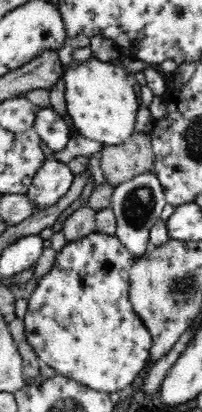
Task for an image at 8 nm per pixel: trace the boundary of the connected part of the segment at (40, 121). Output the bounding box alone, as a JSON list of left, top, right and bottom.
[35,107,71,153]

